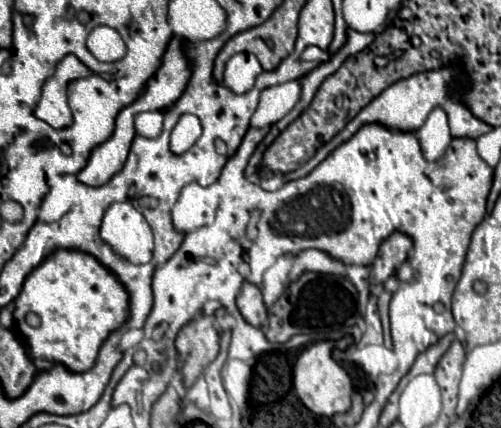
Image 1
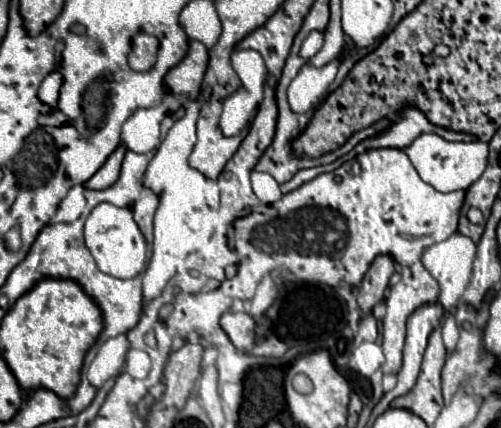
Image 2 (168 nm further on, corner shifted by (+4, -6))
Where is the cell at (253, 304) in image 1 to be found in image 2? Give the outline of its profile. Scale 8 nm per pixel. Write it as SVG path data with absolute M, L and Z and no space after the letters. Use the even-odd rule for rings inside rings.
M228 311L228 313L222 315L220 325L228 333L228 337L236 345L236 349L240 349L244 353L252 351L254 339L256 339L256 333L254 333L256 323L248 313L244 313L244 311L240 311L240 313Z

